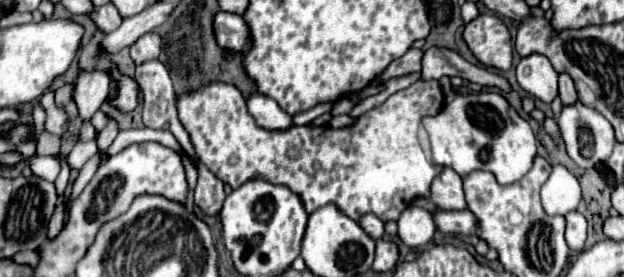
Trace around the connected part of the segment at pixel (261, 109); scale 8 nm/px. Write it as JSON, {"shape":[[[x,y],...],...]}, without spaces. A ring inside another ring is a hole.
{"shape":[[[260,92],[248,94],[246,104],[248,104],[248,112],[254,116],[256,124],[260,124],[262,128],[284,130],[292,126],[292,116],[288,116],[272,98]]]}

